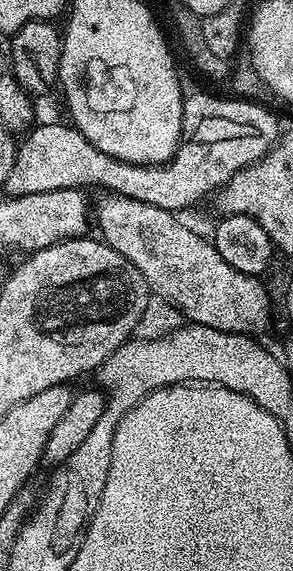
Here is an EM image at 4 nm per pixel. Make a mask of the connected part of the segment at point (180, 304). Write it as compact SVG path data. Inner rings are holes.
M104 194L101 197L94 204L94 224L100 227L99 235L122 258L134 262L153 297L161 296L185 316L185 321L223 332L256 338L271 326L272 300L263 284L265 281L234 270L230 262L222 262L222 254L218 254L211 239L203 240L198 233L191 232L177 213L125 196Z

